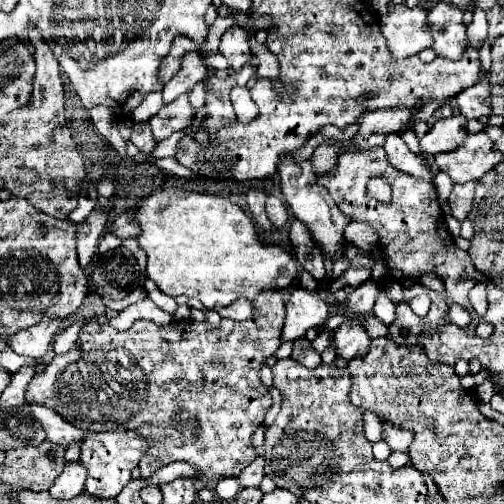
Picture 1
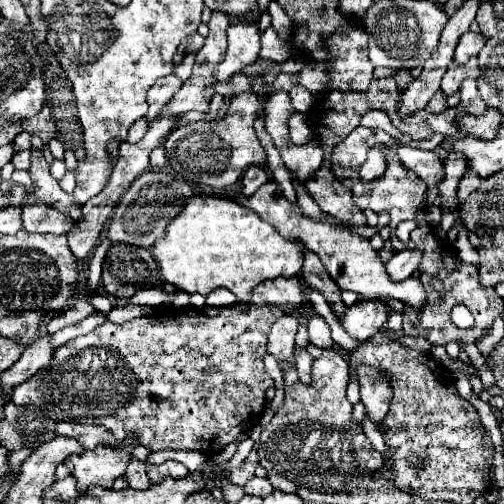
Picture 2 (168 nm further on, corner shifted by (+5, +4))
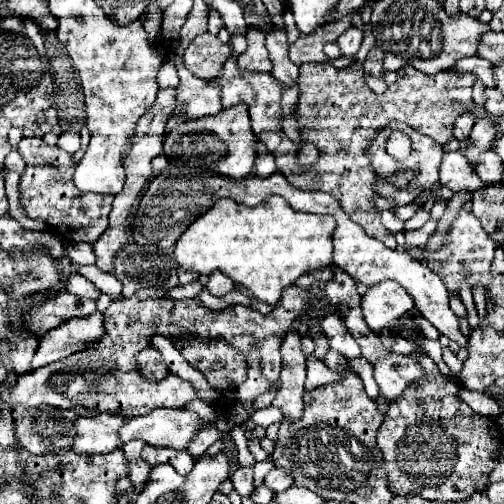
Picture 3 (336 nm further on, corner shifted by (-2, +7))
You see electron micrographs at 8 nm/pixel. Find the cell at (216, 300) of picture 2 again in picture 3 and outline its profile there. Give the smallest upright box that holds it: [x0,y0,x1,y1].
[206,272,234,296]

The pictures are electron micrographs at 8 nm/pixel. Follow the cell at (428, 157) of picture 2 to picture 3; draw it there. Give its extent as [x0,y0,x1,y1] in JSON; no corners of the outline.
[440,152,486,192]

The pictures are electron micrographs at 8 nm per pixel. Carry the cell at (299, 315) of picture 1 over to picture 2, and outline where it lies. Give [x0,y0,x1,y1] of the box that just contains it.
[267,313,299,363]

